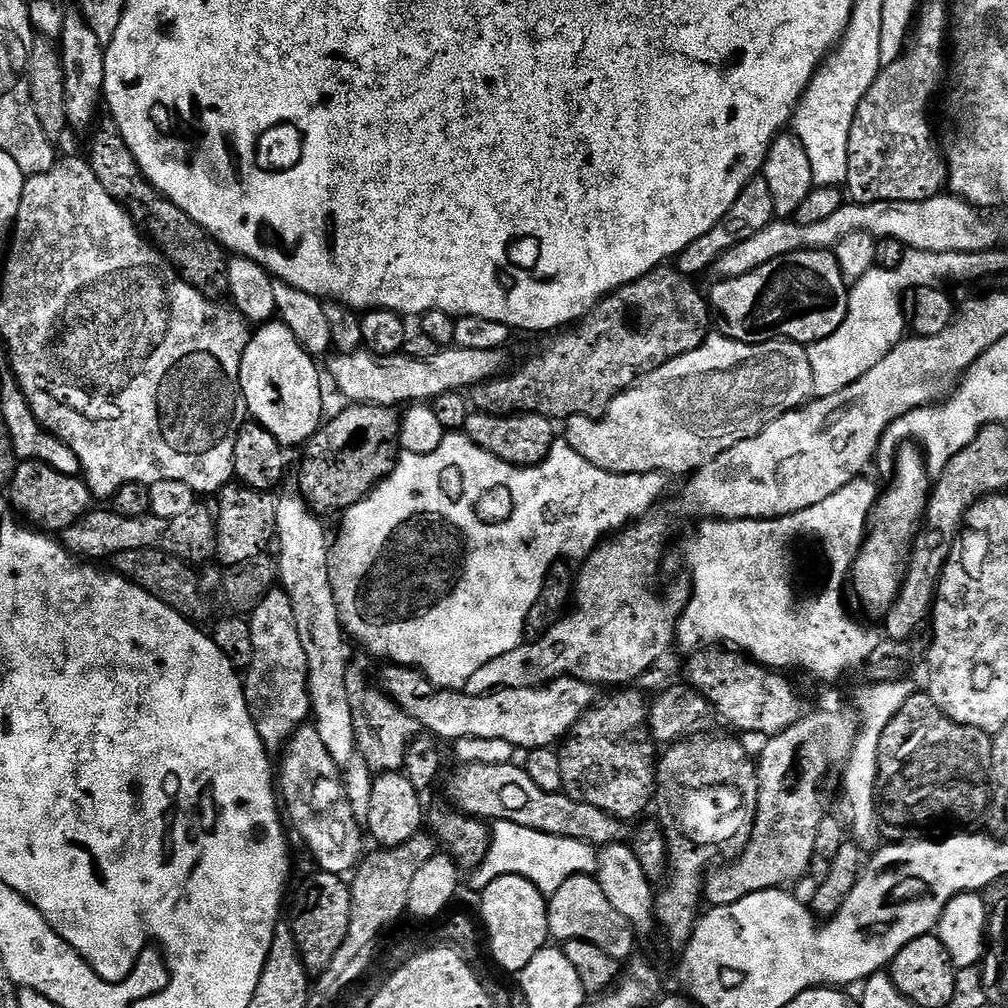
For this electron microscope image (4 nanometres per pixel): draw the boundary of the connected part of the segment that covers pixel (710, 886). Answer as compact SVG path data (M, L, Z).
M796 725L790 728L792 732L786 729L776 736L767 737L763 741L760 760L755 761L758 778L756 823L747 837L744 853L733 864L717 867L704 877L702 896L713 908L730 906L738 902L738 898L746 898L746 894L792 886L788 884L809 875L822 823L820 815L824 812L820 805L822 792L804 788L804 780L797 779L796 744L800 744L800 740L796 740Z

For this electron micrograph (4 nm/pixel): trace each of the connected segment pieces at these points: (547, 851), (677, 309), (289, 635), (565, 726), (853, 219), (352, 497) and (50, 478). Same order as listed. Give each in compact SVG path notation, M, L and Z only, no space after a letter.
M495 821L490 830L487 854L478 869L471 873L471 886L482 892L495 878L502 876L522 876L534 882L536 888L546 898L551 898L563 882L574 875L593 875L596 870L597 851L591 845L561 836L546 835L508 823Z
M661 266L655 268L653 272L648 272L642 278L638 278L632 284L623 284L623 286L617 288L615 292L609 292L607 296L603 297L603 299L591 309L590 318L577 323L575 326L569 327L567 330L561 331L559 333L559 336L561 335L560 341L558 341L557 344L550 345L541 356L532 356L521 368L514 369L515 367L513 367L507 374L501 374L497 376L495 380L487 380L484 384L475 384L473 388L467 389L466 399L470 405L471 411L490 414L491 416L519 416L521 412L525 412L526 414L544 416L546 419L553 422L559 422L559 420L560 422L567 422L571 416L599 417L604 409L607 408L608 403L611 402L617 394L625 392L625 390L627 390L631 384L636 383L645 372L650 372L652 369L662 366L668 360L673 360L682 354L686 354L690 350L701 347L700 296L696 293L696 288L692 284L695 283L693 283L689 277L676 271L675 267Z
M274 588L260 599L248 616L248 643L250 655L248 673L242 676L241 688L247 713L256 733L272 754L279 753L285 742L296 731L292 720L300 727L309 719L310 702L307 692L306 657L299 642L293 608L285 593Z
M388 662L383 667L380 684L378 683L379 691L406 715L417 720L425 733L433 732L449 742L460 739L501 739L502 742L512 744L516 750L552 748L557 742L563 741L573 726L598 703L597 685L587 684L585 680L576 680L572 676L559 676L557 680L549 680L546 684L539 684L537 688L502 688L487 692L484 696L469 696L463 690L430 690L428 679L421 672L404 664Z
M937 194L922 202L846 202L834 210L826 222L814 222L814 226L802 226L790 218L773 219L772 223L758 230L758 234L746 238L746 242L738 242L738 246L726 250L726 254L716 259L714 271L717 277L733 280L758 270L758 266L766 266L766 262L774 262L774 258L795 252L832 250L843 236L855 232L867 232L880 240L896 240L905 249L918 251L988 251L1002 244L1000 228L988 216L991 215L977 214L971 207L948 194Z
M358 403L344 407L348 408L313 434L306 445L308 453L300 464L299 495L316 514L340 514L357 504L392 471L398 459L401 417L396 408Z
M39 460L19 461L13 467L6 491L8 491L6 500L11 511L21 521L27 522L33 529L44 534L59 534L66 531L90 508L88 504L90 493L79 475L67 476L52 469L49 464L40 463Z

